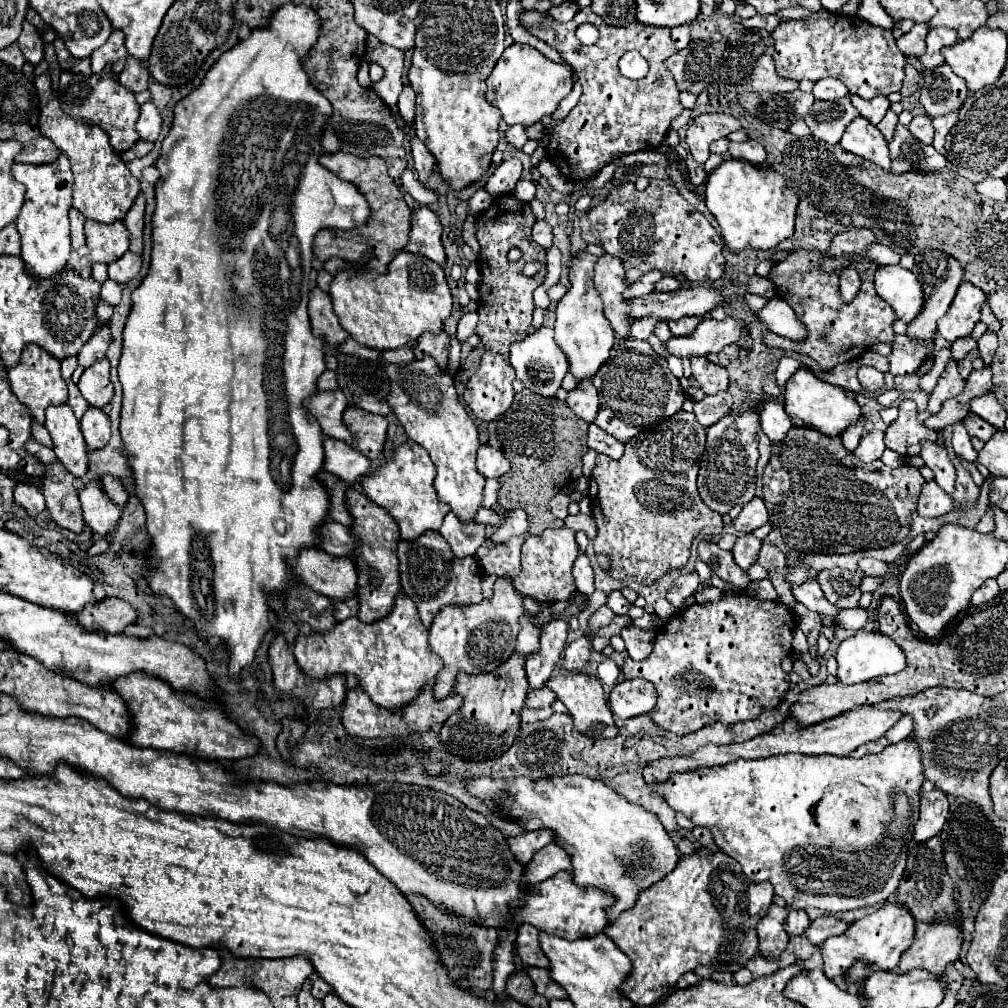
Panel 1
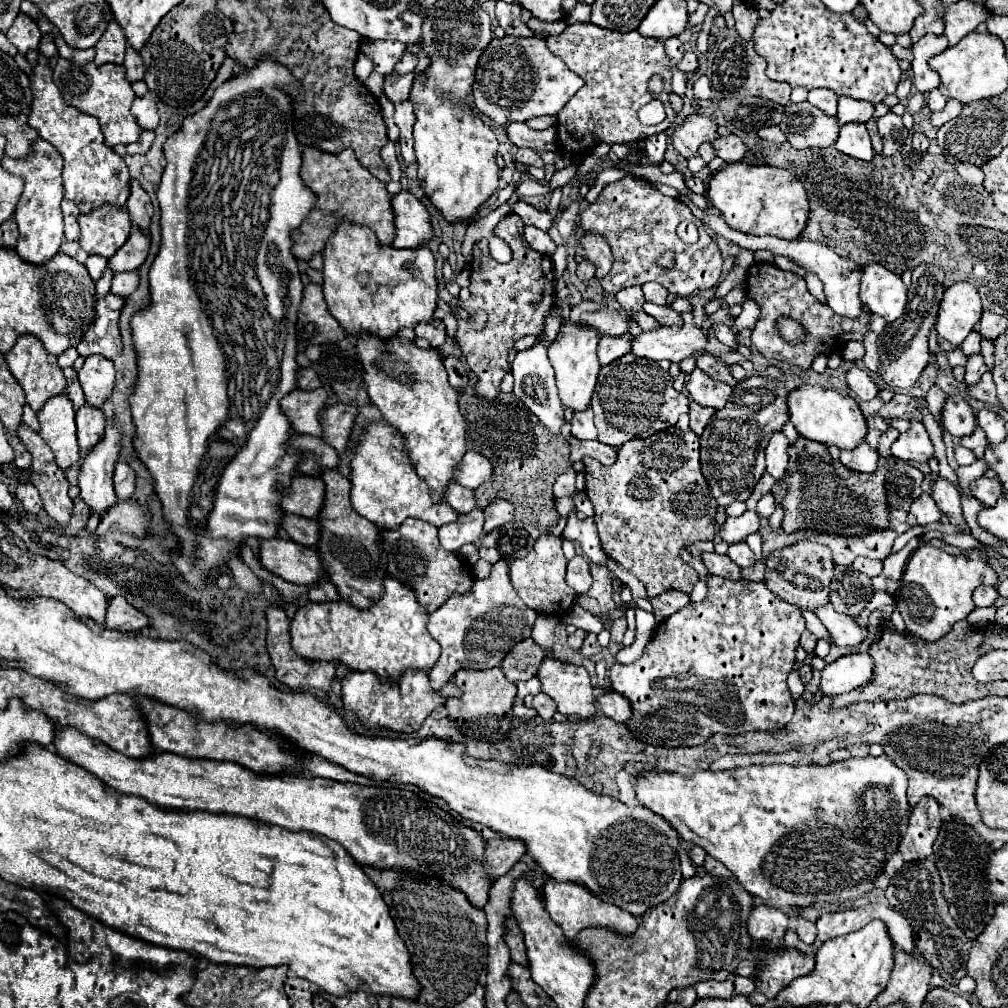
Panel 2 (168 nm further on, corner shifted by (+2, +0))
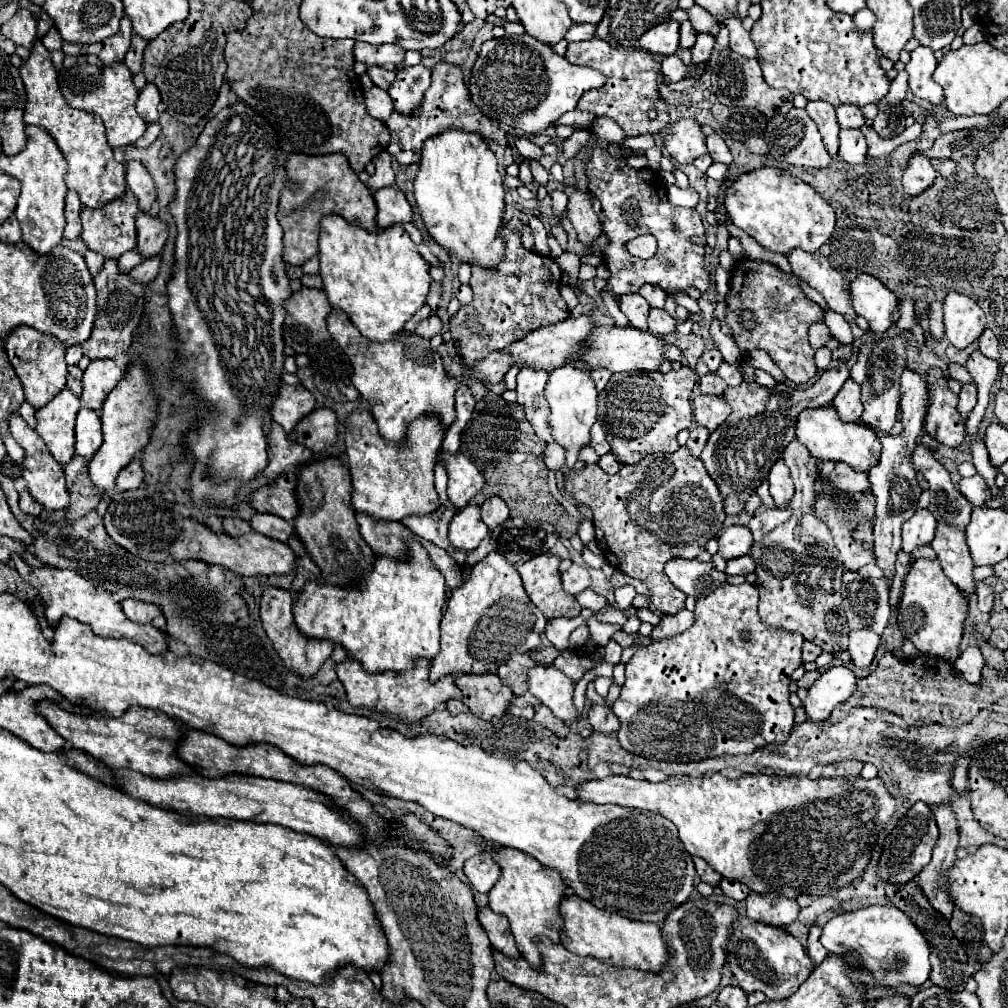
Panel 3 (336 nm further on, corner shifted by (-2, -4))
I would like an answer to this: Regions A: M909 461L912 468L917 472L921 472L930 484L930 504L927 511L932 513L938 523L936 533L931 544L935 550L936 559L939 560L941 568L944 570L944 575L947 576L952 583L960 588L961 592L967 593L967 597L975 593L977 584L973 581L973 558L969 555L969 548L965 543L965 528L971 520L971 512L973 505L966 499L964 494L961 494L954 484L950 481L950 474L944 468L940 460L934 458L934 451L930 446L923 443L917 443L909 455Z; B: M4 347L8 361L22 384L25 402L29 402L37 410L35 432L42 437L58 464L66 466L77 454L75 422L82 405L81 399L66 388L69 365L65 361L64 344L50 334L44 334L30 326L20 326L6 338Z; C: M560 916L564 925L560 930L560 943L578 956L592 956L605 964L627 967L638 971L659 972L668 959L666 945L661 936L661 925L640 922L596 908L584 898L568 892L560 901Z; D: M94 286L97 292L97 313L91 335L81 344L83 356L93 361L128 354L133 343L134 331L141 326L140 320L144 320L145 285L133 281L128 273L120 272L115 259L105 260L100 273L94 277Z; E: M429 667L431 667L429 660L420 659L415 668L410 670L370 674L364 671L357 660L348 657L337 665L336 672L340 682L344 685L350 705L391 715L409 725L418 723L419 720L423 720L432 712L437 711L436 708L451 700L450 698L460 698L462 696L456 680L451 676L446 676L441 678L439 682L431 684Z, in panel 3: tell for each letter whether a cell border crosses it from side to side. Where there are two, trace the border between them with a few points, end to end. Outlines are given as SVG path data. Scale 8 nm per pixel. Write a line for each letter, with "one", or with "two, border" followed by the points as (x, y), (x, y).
A: two, border (938, 524), (945, 522), (964, 529)
B: two, border (65, 388), (51, 399), (37, 410)
C: one
D: one
E: one

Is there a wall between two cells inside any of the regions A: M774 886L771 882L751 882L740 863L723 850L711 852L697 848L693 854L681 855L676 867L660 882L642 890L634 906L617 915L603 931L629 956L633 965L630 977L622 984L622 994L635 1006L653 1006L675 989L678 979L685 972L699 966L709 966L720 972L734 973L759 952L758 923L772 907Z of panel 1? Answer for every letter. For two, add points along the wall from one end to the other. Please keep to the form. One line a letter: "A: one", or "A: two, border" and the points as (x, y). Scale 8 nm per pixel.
A: one

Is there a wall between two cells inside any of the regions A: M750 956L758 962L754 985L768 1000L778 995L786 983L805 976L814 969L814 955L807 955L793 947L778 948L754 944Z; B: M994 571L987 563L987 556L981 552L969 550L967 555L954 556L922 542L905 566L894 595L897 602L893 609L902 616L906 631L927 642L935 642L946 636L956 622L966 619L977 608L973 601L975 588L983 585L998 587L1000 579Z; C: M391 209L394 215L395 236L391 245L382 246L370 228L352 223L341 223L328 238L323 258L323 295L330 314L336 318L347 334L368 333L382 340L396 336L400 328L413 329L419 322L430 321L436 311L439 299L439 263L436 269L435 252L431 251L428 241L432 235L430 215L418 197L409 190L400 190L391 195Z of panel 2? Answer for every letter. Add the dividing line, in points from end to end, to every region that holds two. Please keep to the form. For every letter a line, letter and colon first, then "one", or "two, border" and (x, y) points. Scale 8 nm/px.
A: one
B: one
C: two, border (427, 244), (421, 243), (414, 247), (406, 248), (390, 247)

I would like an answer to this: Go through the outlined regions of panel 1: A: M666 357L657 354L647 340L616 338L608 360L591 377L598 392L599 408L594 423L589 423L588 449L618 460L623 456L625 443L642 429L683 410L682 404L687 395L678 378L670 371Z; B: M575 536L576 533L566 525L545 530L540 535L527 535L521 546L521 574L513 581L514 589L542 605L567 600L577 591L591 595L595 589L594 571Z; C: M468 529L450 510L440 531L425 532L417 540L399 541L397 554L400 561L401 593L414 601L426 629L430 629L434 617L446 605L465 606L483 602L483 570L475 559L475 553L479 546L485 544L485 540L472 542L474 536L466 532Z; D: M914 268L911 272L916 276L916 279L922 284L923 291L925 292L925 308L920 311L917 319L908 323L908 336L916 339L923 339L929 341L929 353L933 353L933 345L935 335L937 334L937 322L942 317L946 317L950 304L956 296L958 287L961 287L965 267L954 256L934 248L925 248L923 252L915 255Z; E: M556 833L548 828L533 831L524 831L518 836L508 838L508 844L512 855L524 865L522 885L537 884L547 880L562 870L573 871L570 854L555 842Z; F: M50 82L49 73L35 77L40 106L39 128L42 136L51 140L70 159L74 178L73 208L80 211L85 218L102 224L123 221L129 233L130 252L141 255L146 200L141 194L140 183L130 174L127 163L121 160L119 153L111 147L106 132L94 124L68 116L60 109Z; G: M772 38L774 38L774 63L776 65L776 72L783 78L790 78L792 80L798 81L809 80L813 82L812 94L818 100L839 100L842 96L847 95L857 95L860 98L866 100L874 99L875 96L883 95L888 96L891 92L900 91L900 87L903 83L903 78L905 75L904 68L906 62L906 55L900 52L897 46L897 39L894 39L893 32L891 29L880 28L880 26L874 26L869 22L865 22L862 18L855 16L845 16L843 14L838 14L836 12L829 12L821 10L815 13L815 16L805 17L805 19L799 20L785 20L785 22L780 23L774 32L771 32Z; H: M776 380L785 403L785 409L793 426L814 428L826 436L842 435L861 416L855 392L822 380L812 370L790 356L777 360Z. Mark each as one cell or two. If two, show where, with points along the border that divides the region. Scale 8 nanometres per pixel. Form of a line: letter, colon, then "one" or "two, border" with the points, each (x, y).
A: two, border (594, 423), (612, 433), (624, 443)
B: two, border (581, 552), (575, 558), (571, 570), (577, 590)
C: two, border (440, 531), (451, 551), (456, 556), (474, 557)
D: one
E: two, border (554, 842), (552, 841), (544, 845), (524, 866)
F: two, border (140, 192), (131, 206), (123, 220)
G: two, border (813, 82), (826, 76), (837, 77), (846, 86), (849, 94)
H: two, border (804, 367), (801, 366), (784, 383), (782, 390)

